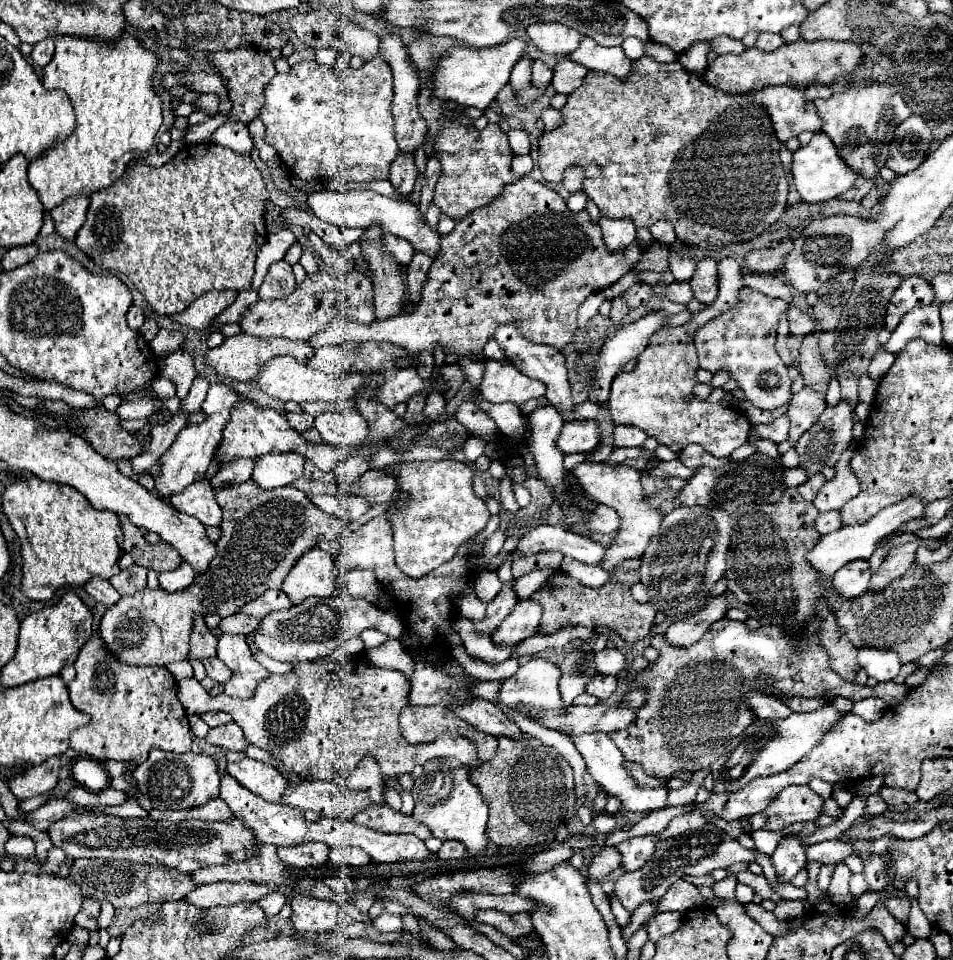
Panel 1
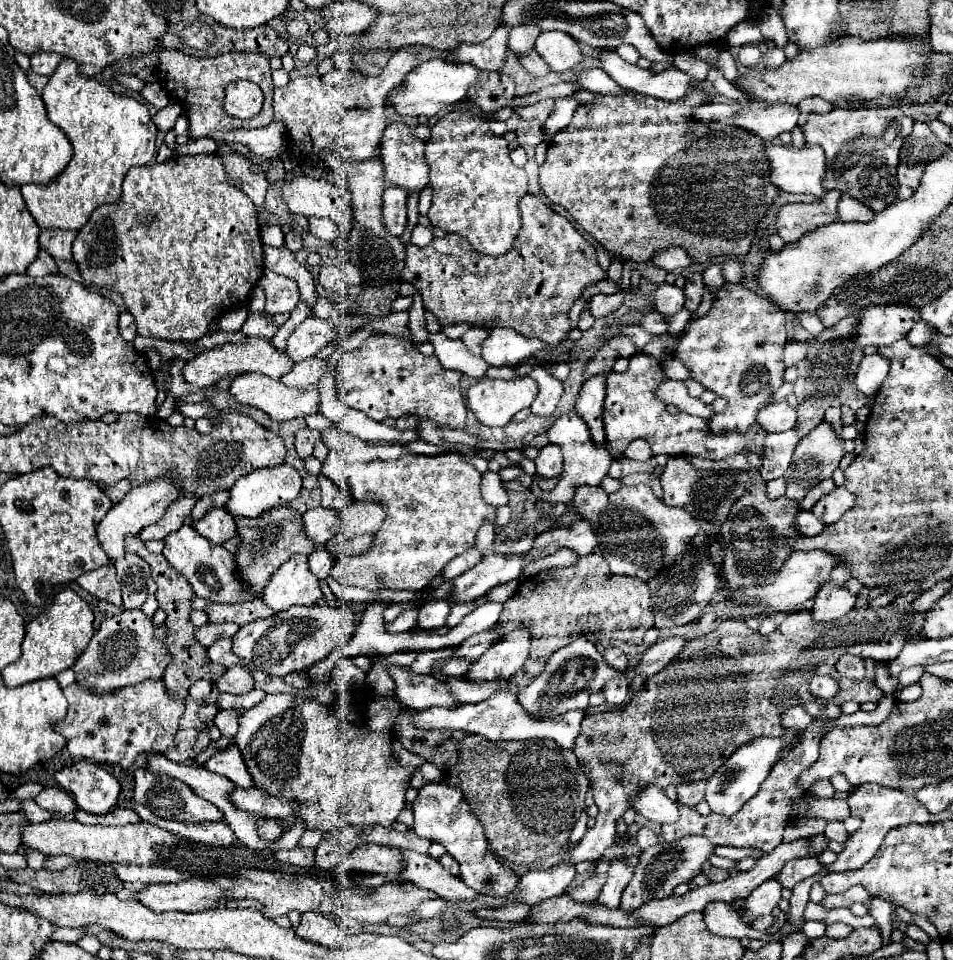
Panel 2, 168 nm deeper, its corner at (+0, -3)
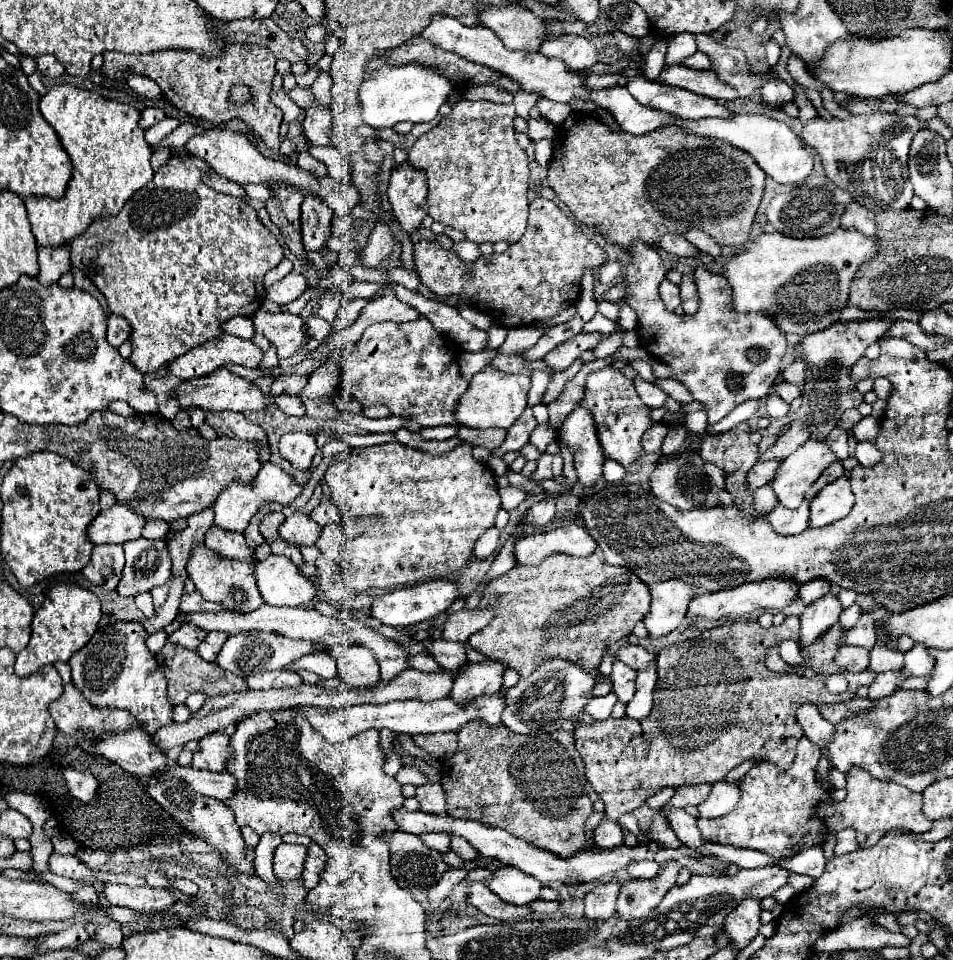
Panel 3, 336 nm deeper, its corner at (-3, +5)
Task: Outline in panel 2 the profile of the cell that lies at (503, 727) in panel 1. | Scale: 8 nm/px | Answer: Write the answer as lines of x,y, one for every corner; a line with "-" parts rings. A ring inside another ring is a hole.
387,665
387,671
395,681
395,695
403,707
457,707
453,695
433,675
417,675
399,665

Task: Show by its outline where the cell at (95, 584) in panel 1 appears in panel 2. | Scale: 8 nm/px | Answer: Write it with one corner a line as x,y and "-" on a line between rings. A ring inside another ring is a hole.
113,563
103,565
95,571
83,573
77,579
77,583
85,591
95,595
97,599
103,599
103,601
109,601
109,603
121,607
121,589
119,589
119,583
117,583
117,577
115,577
115,565

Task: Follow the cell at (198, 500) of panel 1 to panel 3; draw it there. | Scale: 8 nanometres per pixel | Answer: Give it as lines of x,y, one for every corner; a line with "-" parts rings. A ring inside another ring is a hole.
210,527
210,531
206,533
204,545
222,553
224,557
230,559
242,559
242,561
250,561
254,557
254,549
250,549
242,537
242,533
236,531
218,531
218,527

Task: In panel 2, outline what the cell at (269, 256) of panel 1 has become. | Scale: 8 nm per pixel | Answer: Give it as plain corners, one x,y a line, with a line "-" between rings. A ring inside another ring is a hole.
291,229
287,235
285,235
285,247
293,253
297,253
301,247
303,247
303,235
295,229

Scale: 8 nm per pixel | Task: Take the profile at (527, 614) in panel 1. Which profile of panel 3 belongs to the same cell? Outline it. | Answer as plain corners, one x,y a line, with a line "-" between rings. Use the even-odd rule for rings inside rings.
486,657
484,661
468,663
456,673
450,697
454,697
456,701
472,701
478,695
498,693
506,669
508,667
504,663
490,657

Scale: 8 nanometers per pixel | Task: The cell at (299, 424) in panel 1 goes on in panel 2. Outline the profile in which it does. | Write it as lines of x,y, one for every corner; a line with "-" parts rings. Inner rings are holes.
301,429
301,431
297,431
297,435
295,435
295,451
297,451
297,457
301,461
305,461
313,453
313,445
319,439
321,439
321,433
319,431
313,431
313,429

